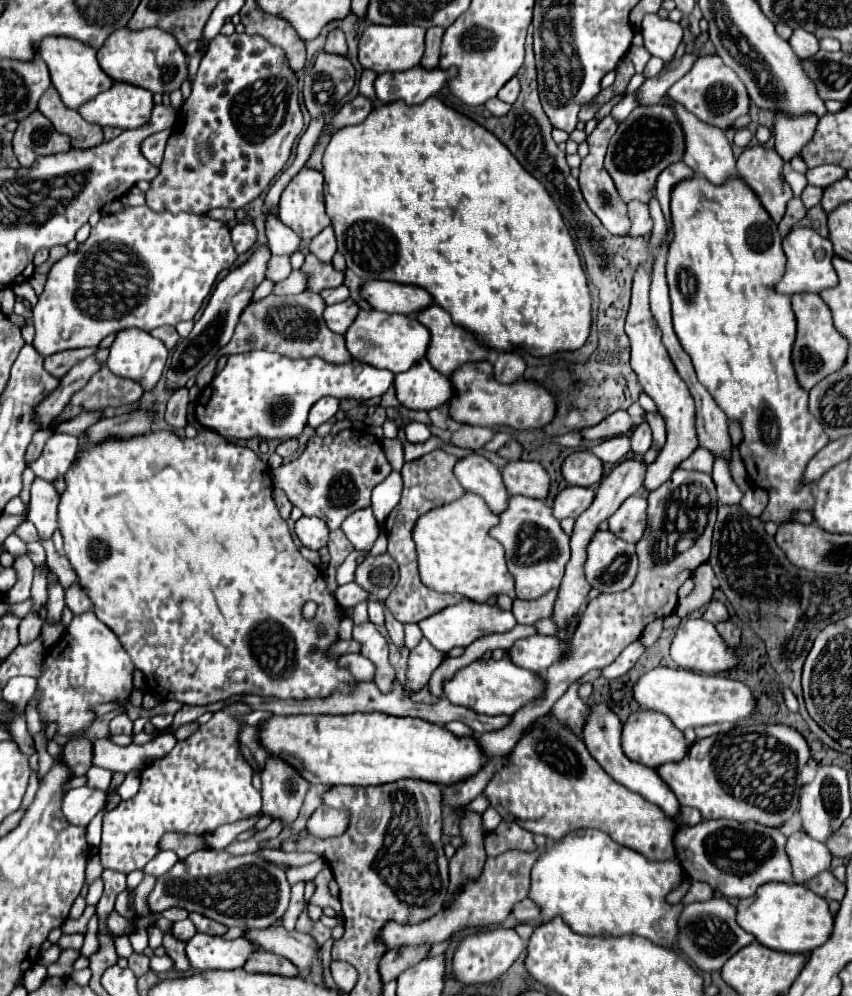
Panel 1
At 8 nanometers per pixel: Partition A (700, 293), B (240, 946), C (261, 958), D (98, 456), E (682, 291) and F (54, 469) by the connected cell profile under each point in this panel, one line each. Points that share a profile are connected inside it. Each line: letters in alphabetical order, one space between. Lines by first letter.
A E
B
C
D
F

